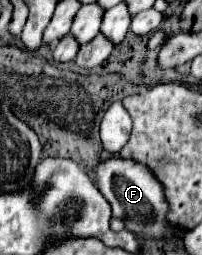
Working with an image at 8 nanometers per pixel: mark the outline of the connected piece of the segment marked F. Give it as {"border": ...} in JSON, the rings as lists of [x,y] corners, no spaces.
{"border":[[[111,157],[107,161],[101,161],[99,167],[95,169],[95,183],[103,197],[109,201],[113,207],[113,215],[123,219],[125,227],[133,233],[147,233],[153,239],[159,237],[171,237],[167,231],[171,225],[165,221],[165,215],[169,211],[165,195],[163,195],[163,185],[143,167],[141,163],[135,163],[131,159],[121,159],[121,157]]]}

